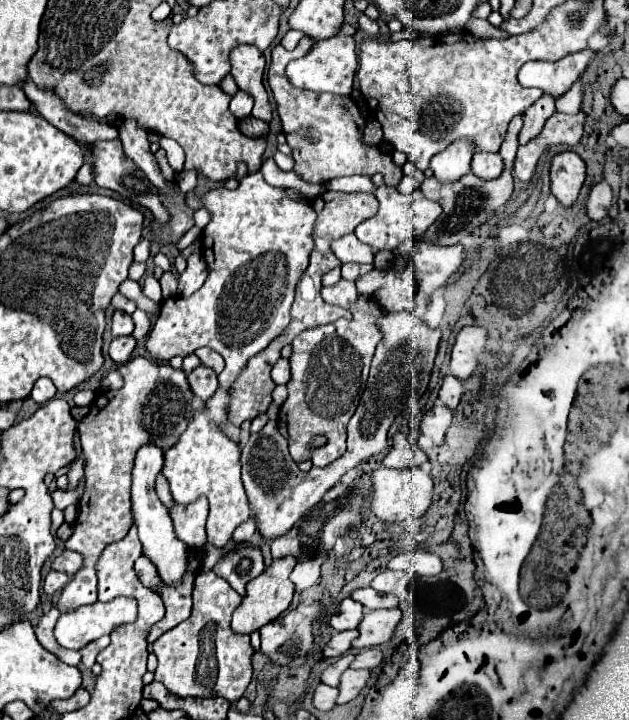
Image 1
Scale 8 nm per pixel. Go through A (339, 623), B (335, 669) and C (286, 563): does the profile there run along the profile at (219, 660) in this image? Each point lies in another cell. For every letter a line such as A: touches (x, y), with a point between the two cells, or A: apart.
A: apart
B: apart
C: touches (230, 621)

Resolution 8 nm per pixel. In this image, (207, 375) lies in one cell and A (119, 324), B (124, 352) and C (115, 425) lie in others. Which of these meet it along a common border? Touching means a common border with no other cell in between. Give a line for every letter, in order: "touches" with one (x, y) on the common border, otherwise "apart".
A: apart
B: apart
C: touches (190, 387)

